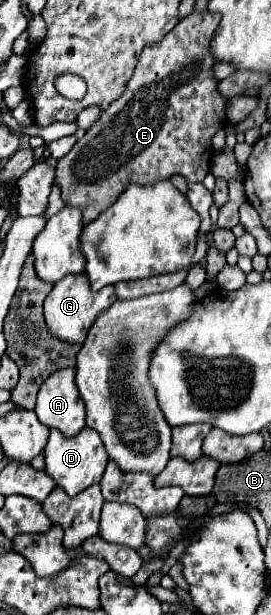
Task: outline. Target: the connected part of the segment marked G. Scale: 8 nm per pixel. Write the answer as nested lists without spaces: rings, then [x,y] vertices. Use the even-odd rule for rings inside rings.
[[[79,274],[79,276],[67,276],[67,280],[61,280],[59,284],[53,286],[51,294],[45,300],[45,324],[51,336],[59,338],[61,342],[69,342],[69,344],[81,344],[89,332],[89,328],[93,326],[93,322],[97,320],[97,316],[101,312],[105,312],[113,302],[115,302],[115,290],[111,288],[103,288],[103,292],[95,292],[95,296],[91,296],[91,290],[87,288],[87,276]]]

